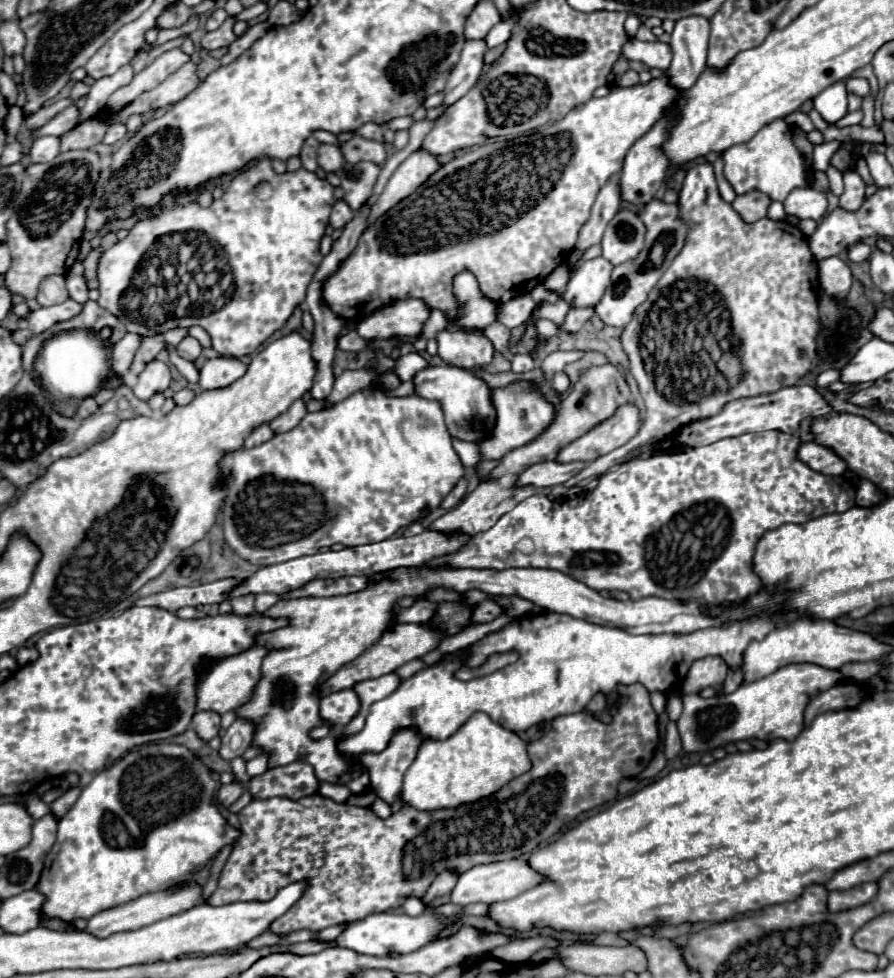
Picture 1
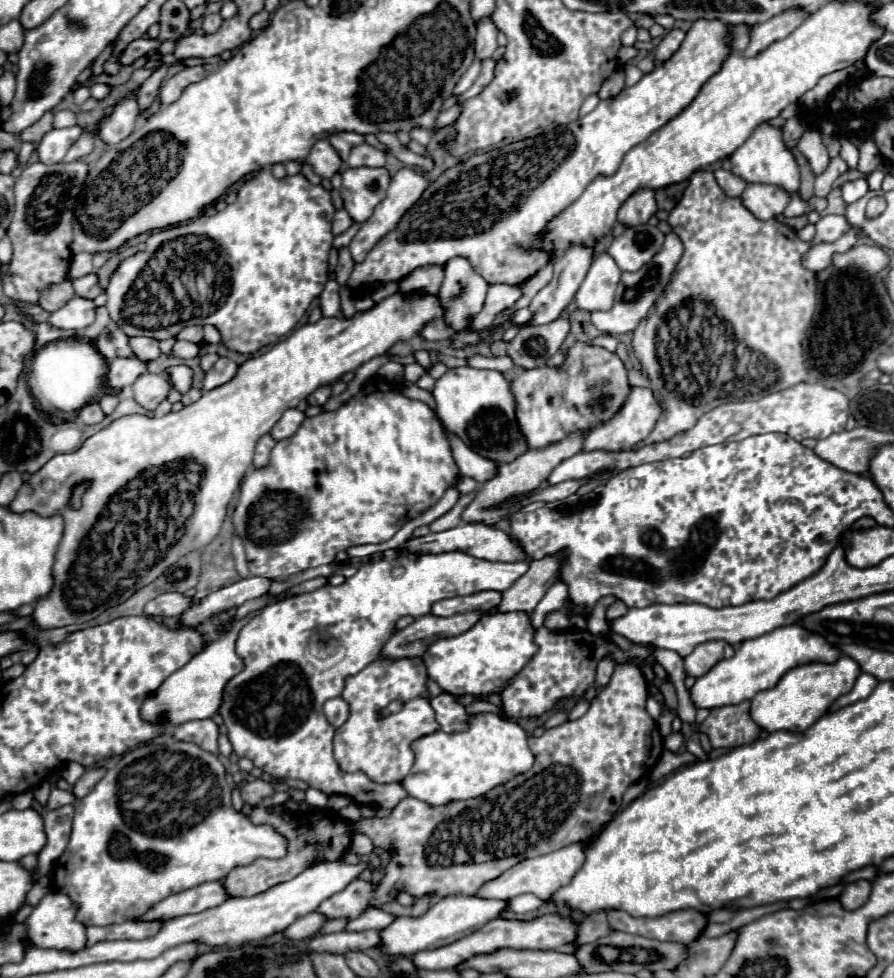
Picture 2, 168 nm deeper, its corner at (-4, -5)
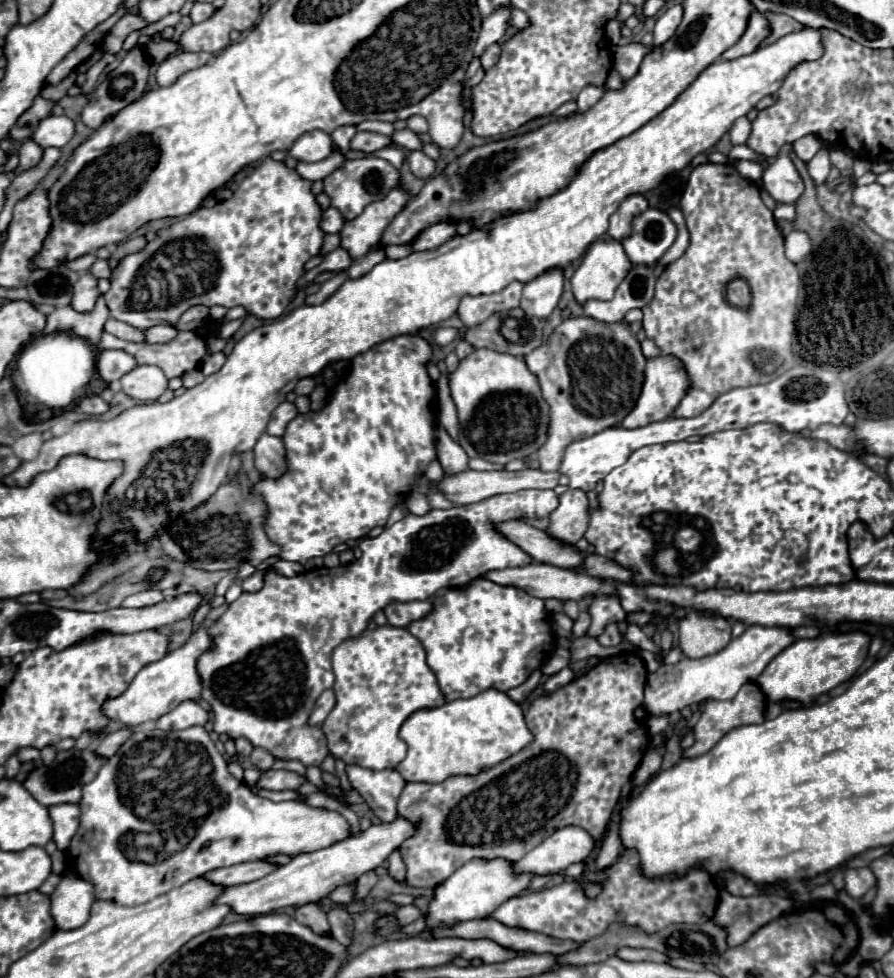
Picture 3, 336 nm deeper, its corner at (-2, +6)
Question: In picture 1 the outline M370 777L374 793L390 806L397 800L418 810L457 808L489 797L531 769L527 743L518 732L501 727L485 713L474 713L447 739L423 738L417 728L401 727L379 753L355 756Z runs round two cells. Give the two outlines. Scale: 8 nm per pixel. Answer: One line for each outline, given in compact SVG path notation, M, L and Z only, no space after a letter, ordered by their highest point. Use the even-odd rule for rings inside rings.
M477 712L447 739L424 738L415 761L405 771L399 799L424 811L457 808L493 795L531 766L527 743L519 733Z
M413 726L401 727L393 732L392 739L384 751L376 754L364 752L364 754L355 756L356 760L360 760L361 767L369 774L371 789L390 806L400 798L403 776L405 776L405 771L409 769L411 763L415 761L422 741L424 741L423 735L417 728Z

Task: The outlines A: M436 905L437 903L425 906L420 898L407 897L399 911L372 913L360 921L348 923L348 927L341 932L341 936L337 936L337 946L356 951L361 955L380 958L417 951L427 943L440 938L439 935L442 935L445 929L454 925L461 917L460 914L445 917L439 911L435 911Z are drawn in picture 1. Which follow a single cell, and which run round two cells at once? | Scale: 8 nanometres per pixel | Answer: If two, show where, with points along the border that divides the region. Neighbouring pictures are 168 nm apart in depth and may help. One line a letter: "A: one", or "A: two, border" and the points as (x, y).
A: two, border (426, 906), (416, 915), (410, 915), (400, 910)

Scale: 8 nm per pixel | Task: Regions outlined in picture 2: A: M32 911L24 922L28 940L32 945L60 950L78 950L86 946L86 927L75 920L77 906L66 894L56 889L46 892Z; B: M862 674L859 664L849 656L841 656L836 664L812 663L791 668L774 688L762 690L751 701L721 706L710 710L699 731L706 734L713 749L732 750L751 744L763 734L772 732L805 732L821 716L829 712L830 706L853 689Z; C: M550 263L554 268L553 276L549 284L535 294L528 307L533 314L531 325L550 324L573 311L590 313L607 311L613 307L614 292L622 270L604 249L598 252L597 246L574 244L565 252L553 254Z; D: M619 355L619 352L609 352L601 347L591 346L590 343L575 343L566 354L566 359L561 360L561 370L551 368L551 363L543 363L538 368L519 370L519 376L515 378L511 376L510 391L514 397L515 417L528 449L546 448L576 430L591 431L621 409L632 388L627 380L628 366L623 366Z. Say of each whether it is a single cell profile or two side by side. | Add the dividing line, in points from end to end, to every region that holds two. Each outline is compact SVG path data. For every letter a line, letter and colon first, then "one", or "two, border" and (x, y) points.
A: one
B: two, border (750, 701), (748, 716), (763, 733)
C: two, border (597, 251), (582, 282), (566, 305), (565, 313)
D: one

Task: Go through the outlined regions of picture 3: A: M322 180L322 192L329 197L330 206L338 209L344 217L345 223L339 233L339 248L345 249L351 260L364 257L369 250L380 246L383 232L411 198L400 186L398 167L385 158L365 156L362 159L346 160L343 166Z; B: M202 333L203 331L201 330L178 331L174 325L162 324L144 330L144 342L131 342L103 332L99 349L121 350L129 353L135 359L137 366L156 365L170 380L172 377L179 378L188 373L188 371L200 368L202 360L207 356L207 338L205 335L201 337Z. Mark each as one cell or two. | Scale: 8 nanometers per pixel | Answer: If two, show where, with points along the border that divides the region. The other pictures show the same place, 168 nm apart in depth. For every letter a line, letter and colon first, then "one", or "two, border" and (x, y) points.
A: two, border (399, 186), (397, 185), (392, 188), (381, 199), (371, 202), (358, 215), (345, 220)
B: two, border (178, 331), (173, 338), (166, 342), (144, 342)

